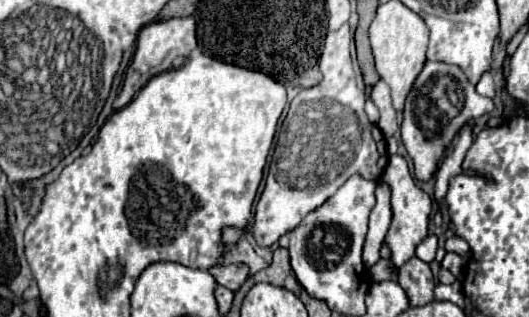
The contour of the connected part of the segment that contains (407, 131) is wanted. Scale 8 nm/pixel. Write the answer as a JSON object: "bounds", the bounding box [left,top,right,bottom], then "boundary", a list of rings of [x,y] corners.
{"bounds":[402,61,494,183],"boundary":[[[426,61],[424,69],[416,77],[404,105],[402,113],[402,143],[414,161],[416,179],[426,183],[438,173],[438,163],[448,151],[450,143],[458,137],[460,129],[486,113],[492,113],[494,101],[476,93],[476,87],[464,77],[458,65],[448,65],[444,61]]]}

